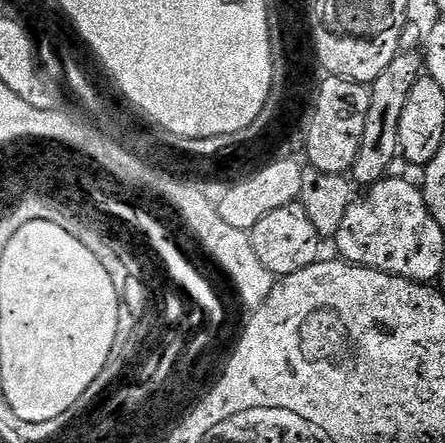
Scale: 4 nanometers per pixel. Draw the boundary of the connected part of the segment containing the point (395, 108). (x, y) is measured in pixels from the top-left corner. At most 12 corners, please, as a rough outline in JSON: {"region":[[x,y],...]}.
{"region":[[401,51],[372,83],[351,172],[368,189],[399,159],[399,121],[422,71]]}

